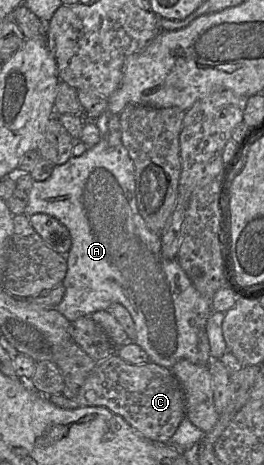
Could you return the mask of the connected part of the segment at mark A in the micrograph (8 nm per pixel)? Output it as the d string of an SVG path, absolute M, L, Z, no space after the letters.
M105 112L96 121L99 131L103 136L96 145L87 147L86 151L80 156L72 155L65 163L55 165L51 175L47 179L42 181L34 180L31 188L28 190L28 204L25 208L24 214L28 217L34 213L49 214L64 224L71 235L72 244L66 254L67 272L62 281L62 284L65 287L65 293L63 299L55 308L66 319L73 322L80 317L91 316L96 311L106 310L110 305L115 303L124 306L130 313L135 324L136 339L134 342L147 353L151 363L155 363L167 369L171 369L181 359L186 359L194 364L198 364L198 342L202 329L206 329L207 332L210 345L210 357L220 359L222 355L227 352L227 346L222 332L222 322L224 320L225 312L213 311L212 305L208 303L193 286L189 277L186 275L176 259L167 260L162 257L161 235L154 233L146 226L143 218L137 210L135 200L135 170L133 161L124 145L120 144L116 147L110 147L107 142L108 119L109 114Z

